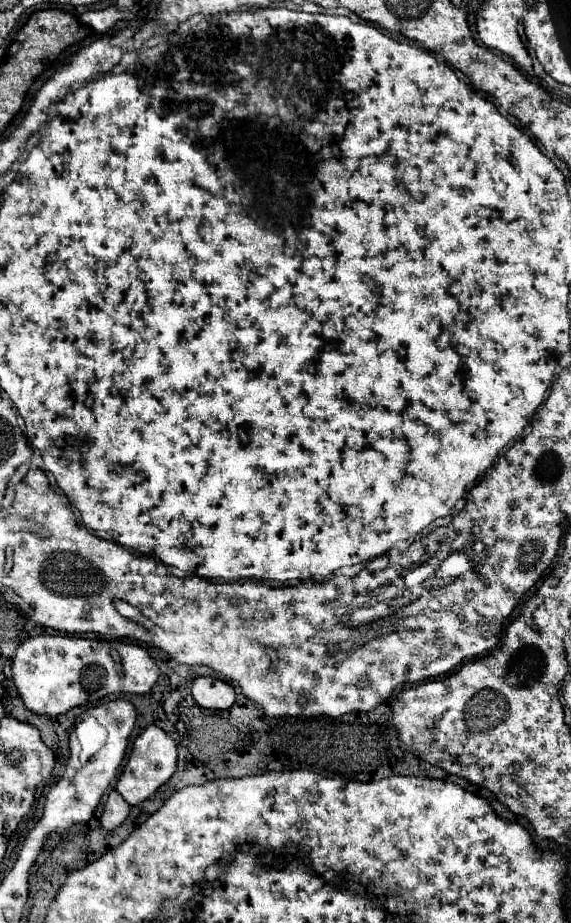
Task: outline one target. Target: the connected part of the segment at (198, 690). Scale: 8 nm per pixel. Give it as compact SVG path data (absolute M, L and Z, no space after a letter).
M198 677L192 685L192 697L200 707L206 709L228 709L236 693L230 683L214 677Z

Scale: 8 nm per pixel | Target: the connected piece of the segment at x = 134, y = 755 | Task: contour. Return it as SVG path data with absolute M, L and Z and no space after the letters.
M146 727L132 743L132 751L128 755L128 763L116 783L116 791L130 803L138 805L146 801L154 791L158 791L176 771L176 743L170 735L166 735L160 727Z

